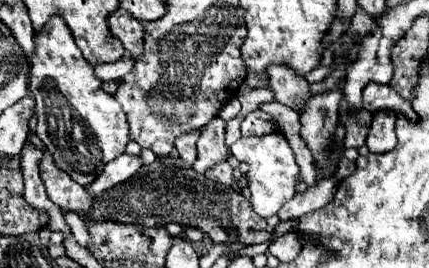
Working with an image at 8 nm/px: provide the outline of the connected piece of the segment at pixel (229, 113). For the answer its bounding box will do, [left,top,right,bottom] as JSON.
[219,97,241,121]

